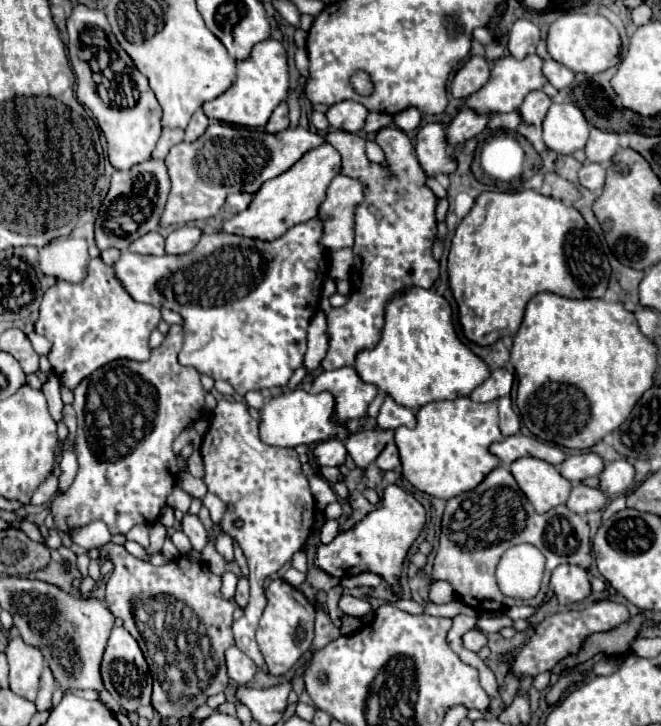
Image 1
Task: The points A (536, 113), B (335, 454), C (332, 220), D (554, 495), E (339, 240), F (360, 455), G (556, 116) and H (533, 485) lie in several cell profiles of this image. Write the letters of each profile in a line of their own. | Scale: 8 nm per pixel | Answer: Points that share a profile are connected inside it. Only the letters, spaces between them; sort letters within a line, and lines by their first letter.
A
B
C E
D H
F
G

